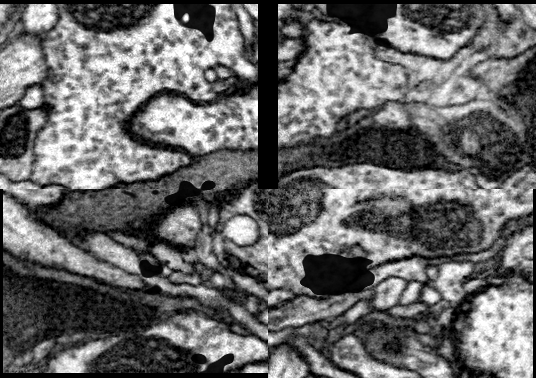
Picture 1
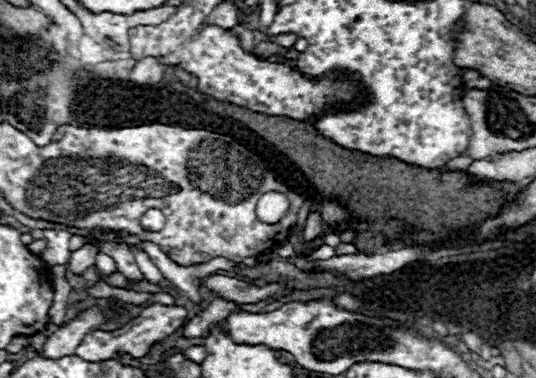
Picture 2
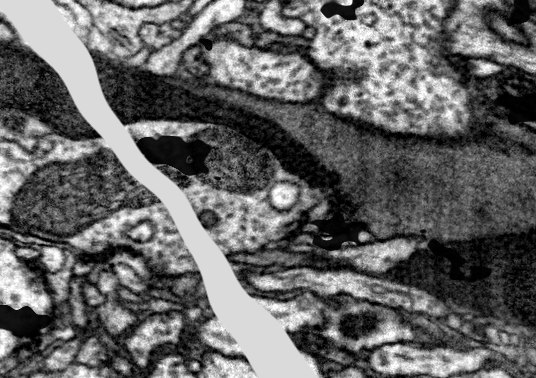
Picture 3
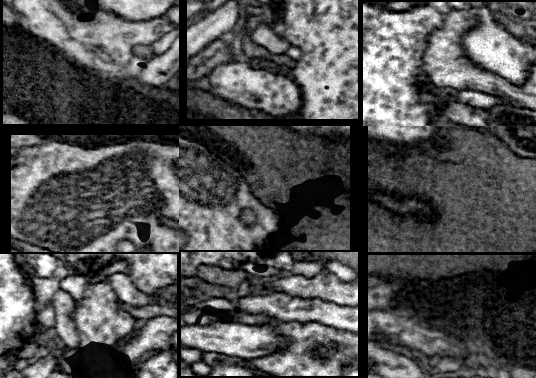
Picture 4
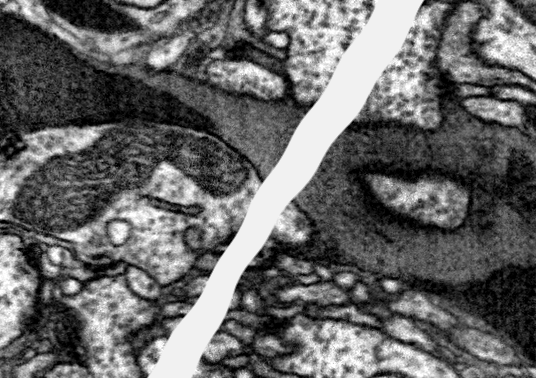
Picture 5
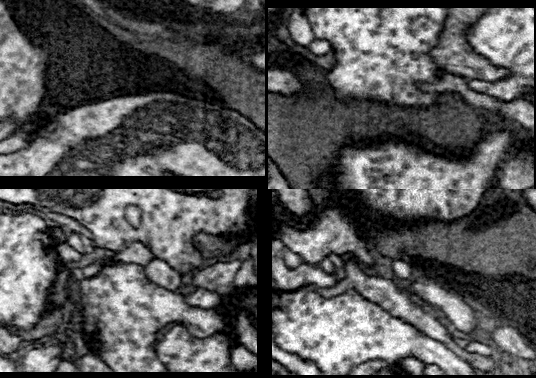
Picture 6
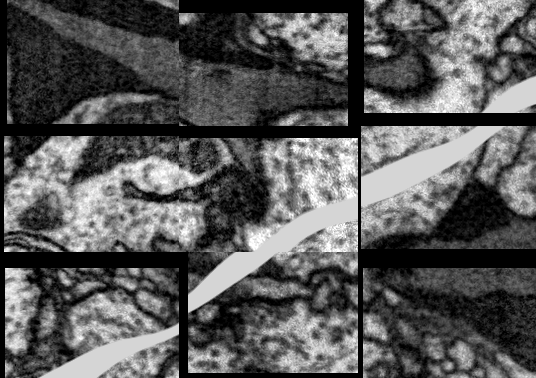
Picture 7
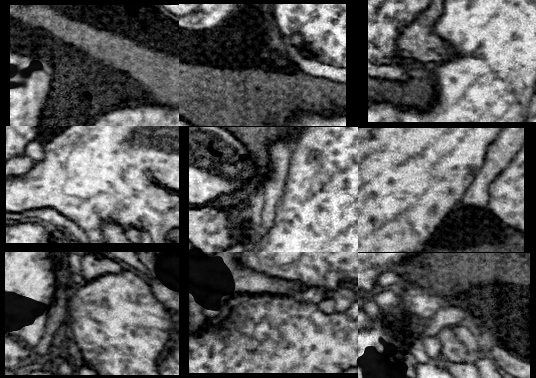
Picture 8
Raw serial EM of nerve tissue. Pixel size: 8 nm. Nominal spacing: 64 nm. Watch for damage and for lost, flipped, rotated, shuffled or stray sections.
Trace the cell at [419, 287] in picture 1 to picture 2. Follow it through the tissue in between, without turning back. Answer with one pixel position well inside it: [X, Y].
[106, 265]

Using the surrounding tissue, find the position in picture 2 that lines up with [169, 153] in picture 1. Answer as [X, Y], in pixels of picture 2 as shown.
[339, 124]

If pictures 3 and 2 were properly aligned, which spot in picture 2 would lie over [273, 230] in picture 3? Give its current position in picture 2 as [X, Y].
[257, 240]

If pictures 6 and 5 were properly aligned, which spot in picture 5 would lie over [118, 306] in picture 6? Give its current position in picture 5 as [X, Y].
[99, 317]

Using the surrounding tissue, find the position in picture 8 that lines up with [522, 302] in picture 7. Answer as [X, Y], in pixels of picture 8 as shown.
[509, 289]

